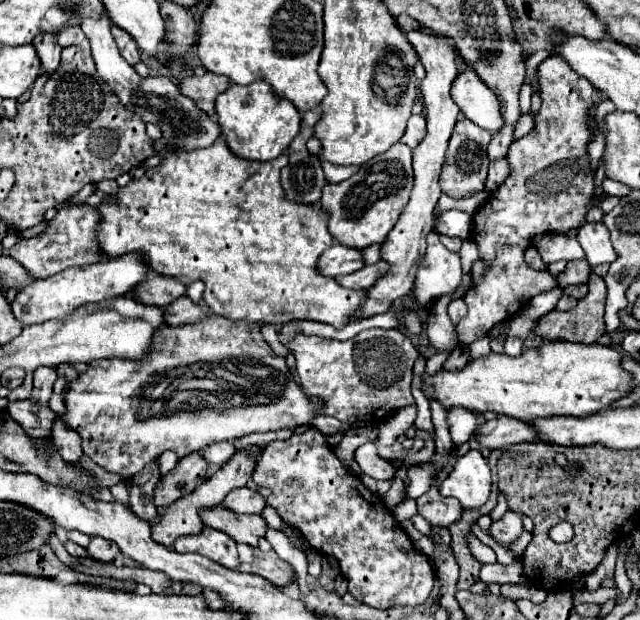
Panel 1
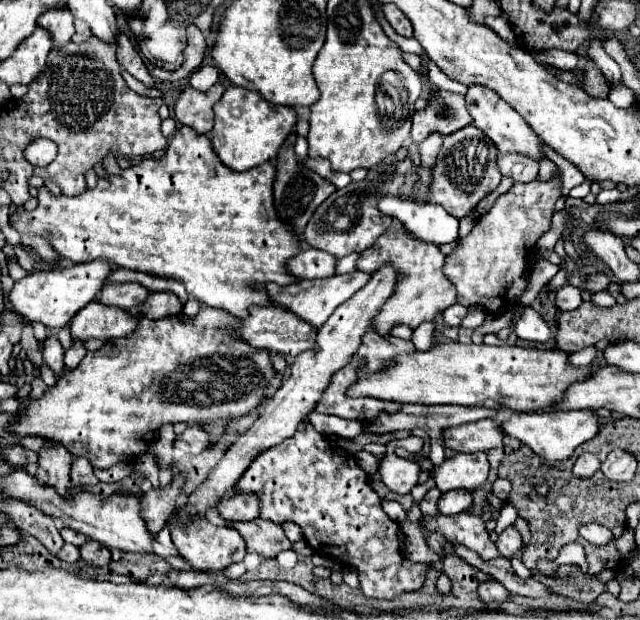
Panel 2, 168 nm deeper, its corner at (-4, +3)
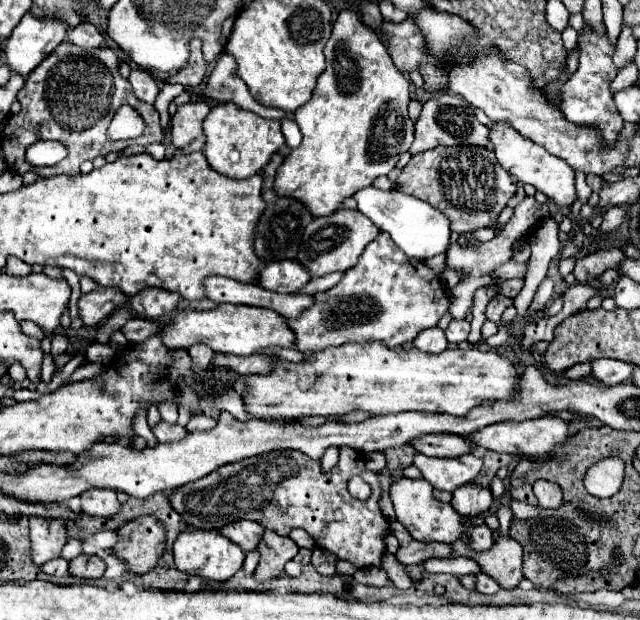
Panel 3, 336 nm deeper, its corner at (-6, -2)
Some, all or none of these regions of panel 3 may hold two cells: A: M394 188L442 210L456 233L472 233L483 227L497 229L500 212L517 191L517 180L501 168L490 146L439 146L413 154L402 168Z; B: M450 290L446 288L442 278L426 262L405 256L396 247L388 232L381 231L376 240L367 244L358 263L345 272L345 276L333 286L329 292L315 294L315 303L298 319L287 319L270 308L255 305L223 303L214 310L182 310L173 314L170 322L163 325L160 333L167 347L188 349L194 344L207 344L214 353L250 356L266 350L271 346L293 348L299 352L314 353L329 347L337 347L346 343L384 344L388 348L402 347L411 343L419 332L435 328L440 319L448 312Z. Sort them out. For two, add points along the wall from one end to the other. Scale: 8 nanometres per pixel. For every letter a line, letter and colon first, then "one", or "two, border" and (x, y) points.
A: one
B: two, border (288, 319), (287, 322), (295, 334), (296, 348)

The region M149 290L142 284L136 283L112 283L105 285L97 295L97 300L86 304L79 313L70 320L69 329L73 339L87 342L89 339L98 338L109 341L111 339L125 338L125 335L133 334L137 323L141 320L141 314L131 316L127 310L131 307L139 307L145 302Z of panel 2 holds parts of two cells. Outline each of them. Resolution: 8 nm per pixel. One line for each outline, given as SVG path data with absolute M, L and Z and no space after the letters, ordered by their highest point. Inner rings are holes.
M112 283L105 285L97 295L98 303L106 304L108 307L119 307L129 310L131 307L139 307L145 302L149 290L142 284L136 283Z
M95 300L86 304L70 320L69 329L73 339L87 342L98 338L109 341L133 334L140 320L141 314L131 316L125 308L108 307Z

